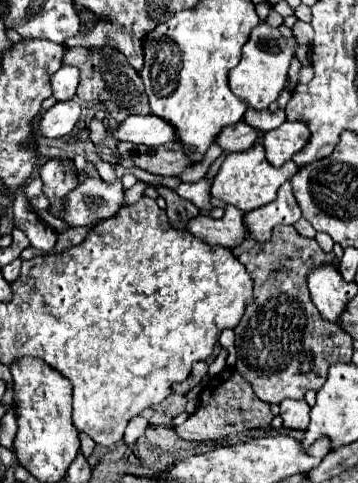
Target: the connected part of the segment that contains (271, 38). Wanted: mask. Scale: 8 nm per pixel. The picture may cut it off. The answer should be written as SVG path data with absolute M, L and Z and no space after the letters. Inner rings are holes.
M259 24L253 32L249 42L243 46L241 62L229 70L229 88L231 92L247 102L253 110L267 110L271 102L277 100L279 92L285 86L287 70L291 64L291 42L279 34L277 28L271 28L267 24Z

